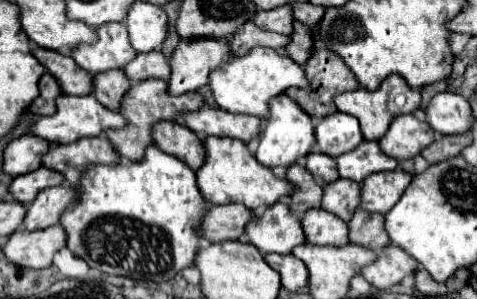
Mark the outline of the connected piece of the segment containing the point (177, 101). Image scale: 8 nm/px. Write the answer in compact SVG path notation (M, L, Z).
M145 79L139 81L137 85L131 85L129 91L125 93L123 101L121 101L121 109L119 113L125 117L127 125L121 129L105 129L101 135L105 135L113 149L129 159L129 161L139 161L143 157L143 151L147 145L151 145L151 127L157 121L175 121L183 111L197 111L203 105L203 97L199 93L183 93L183 95L169 95L167 93L167 83L163 79Z

